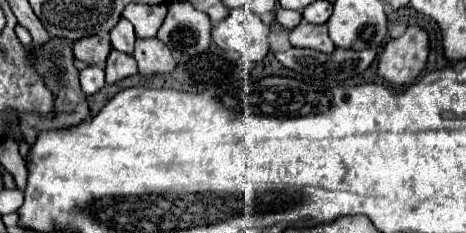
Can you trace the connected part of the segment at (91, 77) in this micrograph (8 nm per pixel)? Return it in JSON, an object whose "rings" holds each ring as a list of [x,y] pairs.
{"rings":[[[87,67],[79,73],[81,79],[81,89],[85,95],[95,95],[103,85],[105,85],[105,73],[101,67]]]}

